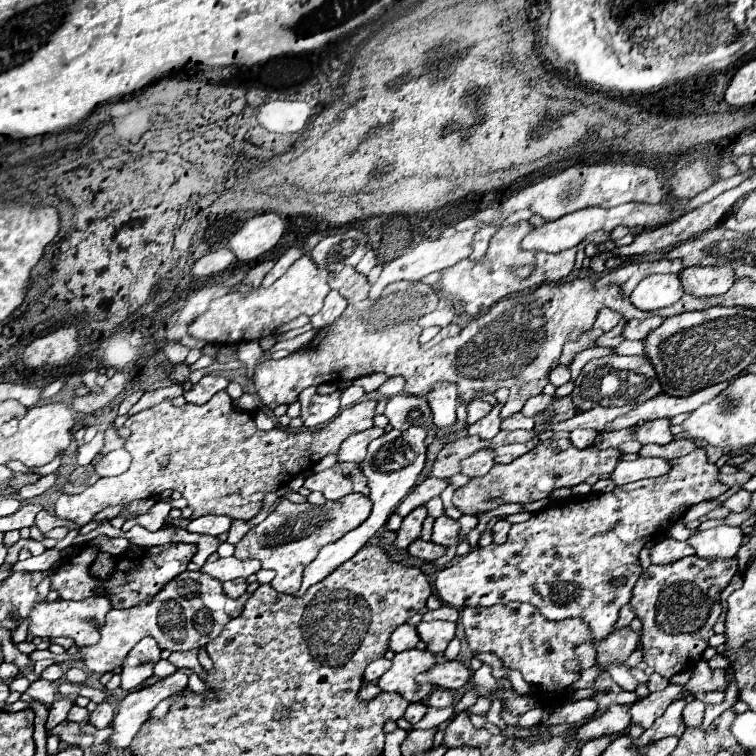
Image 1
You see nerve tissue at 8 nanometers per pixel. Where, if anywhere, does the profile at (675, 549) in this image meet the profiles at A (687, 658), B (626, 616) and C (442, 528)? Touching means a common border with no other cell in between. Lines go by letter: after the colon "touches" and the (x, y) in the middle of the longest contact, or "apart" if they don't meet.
A: touches (674, 561)
B: apart
C: apart

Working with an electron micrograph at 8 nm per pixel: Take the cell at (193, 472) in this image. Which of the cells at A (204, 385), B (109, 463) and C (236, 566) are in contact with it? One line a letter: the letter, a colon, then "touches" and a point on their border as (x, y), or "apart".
A: touches (207, 400)
B: touches (126, 469)
C: apart

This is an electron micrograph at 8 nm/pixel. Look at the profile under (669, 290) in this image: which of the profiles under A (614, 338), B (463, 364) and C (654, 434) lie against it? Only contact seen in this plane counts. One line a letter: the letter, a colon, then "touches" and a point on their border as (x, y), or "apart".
A: apart
B: touches (637, 307)
C: apart

